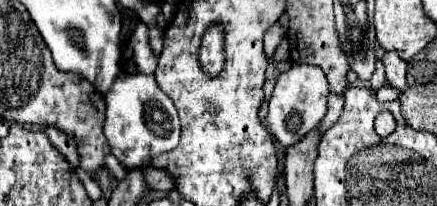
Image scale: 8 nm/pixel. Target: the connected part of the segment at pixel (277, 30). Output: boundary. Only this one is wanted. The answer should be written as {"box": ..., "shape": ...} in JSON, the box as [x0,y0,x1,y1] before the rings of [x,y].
{"box":[265,23,283,61],"shape":[[[275,23],[275,25],[269,27],[269,31],[265,33],[265,55],[267,55],[269,61],[273,59],[273,53],[275,53],[275,49],[277,49],[277,45],[281,43],[281,35],[283,35],[281,23]]]}

